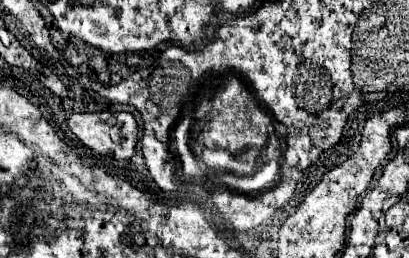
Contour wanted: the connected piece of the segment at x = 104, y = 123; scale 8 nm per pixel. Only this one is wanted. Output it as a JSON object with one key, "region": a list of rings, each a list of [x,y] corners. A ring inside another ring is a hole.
{"region":[[[76,113],[68,127],[86,147],[102,155],[130,159],[136,151],[138,123],[130,113]]]}

